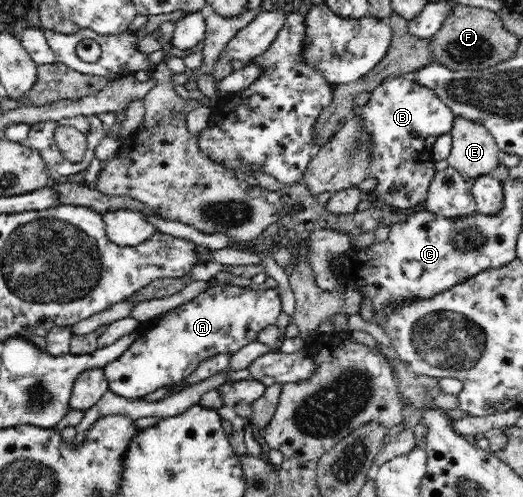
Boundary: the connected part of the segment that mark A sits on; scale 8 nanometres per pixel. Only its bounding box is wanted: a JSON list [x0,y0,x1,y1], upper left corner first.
[103,283,282,399]

